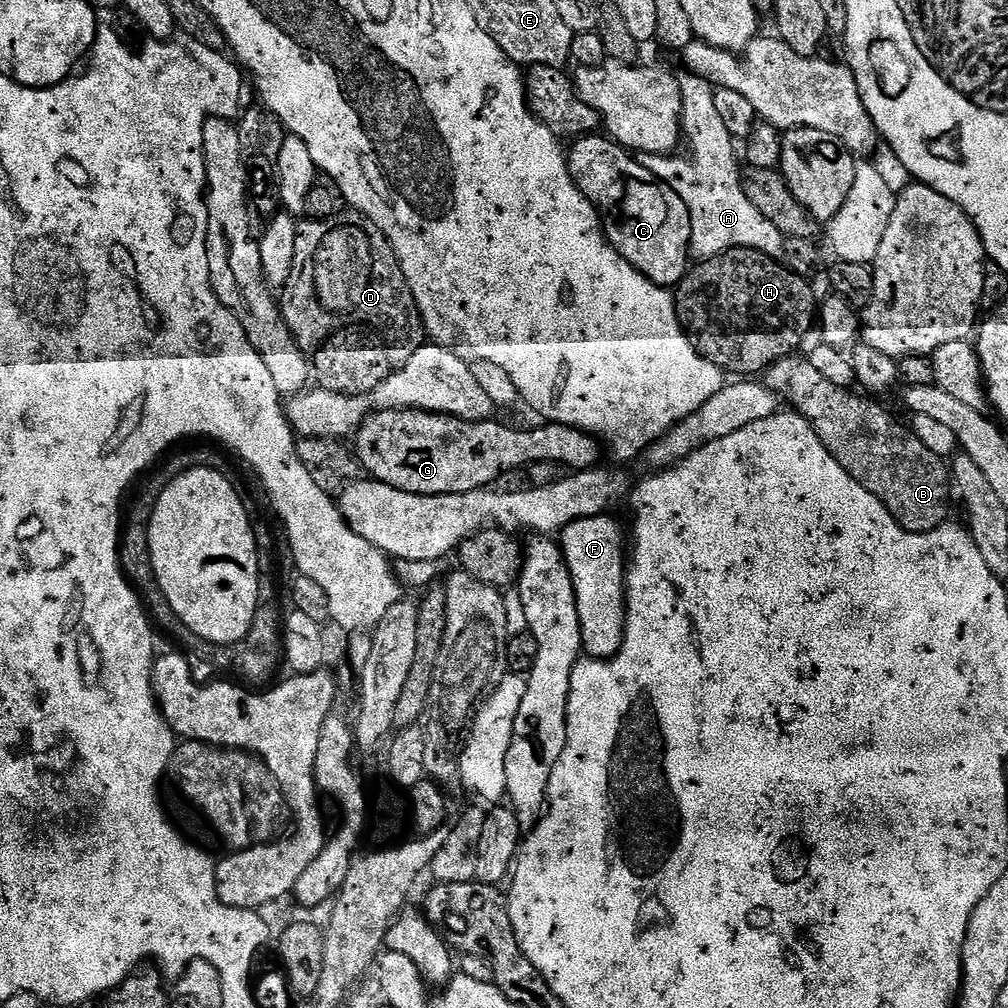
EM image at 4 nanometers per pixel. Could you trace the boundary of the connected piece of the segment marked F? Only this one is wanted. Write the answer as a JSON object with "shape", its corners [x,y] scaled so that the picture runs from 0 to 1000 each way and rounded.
{"shape":[[[596,510],[577,514],[576,516],[566,516],[559,528],[555,529],[554,539],[559,547],[560,556],[563,559],[567,580],[571,586],[571,600],[573,601],[573,617],[575,618],[575,642],[588,655],[602,655],[610,651],[611,646],[615,643],[615,637],[619,632],[619,573],[621,570],[621,528],[615,525],[615,520],[611,516],[606,516],[606,511]]]}

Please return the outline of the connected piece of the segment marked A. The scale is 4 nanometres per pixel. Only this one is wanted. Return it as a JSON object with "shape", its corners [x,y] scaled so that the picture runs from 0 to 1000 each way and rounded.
{"shape":[[[679,73],[674,76],[677,109],[675,125],[678,138],[683,138],[683,155],[660,153],[658,155],[634,156],[637,165],[645,169],[657,182],[663,183],[681,200],[685,208],[687,225],[686,253],[690,256],[710,254],[725,246],[747,246],[767,256],[777,255],[780,250],[780,235],[768,220],[760,220],[738,191],[735,164],[730,164],[728,136],[708,106],[710,87],[695,75]]]}

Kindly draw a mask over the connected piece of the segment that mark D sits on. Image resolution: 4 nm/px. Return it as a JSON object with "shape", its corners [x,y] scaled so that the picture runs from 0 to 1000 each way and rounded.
{"shape":[[[349,208],[342,209],[327,218],[303,217],[295,225],[292,268],[288,268],[288,276],[282,282],[280,293],[282,298],[280,294],[277,299],[278,310],[282,313],[288,331],[294,336],[294,342],[303,347],[315,344],[321,336],[324,338],[330,331],[346,323],[357,323],[353,321],[370,321],[371,324],[385,329],[384,340],[393,341],[391,353],[397,359],[408,355],[423,337],[417,310],[407,292],[407,284],[399,272],[389,241],[377,231],[371,220]]]}

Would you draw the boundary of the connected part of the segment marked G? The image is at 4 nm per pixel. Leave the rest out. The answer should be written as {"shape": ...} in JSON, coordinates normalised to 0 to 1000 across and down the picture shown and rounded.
{"shape":[[[386,407],[383,409],[370,408],[366,413],[361,416],[360,421],[357,422],[355,428],[352,430],[351,438],[353,437],[353,444],[351,443],[352,451],[355,453],[356,459],[359,461],[368,475],[379,479],[391,482],[400,488],[407,490],[415,490],[416,492],[445,492],[446,490],[462,490],[469,488],[475,484],[483,484],[491,481],[491,476],[495,472],[500,472],[503,468],[508,468],[511,464],[516,466],[523,465],[525,460],[533,460],[534,458],[542,458],[548,456],[551,460],[559,462],[563,466],[578,466],[580,464],[590,464],[596,459],[595,444],[597,440],[592,434],[588,433],[585,429],[578,429],[575,425],[567,425],[563,421],[546,421],[541,420],[540,425],[528,425],[523,429],[520,425],[503,425],[500,421],[488,421],[487,416],[477,417],[475,419],[470,417],[455,417],[452,413],[441,413],[435,409],[419,409],[416,407]]]}

